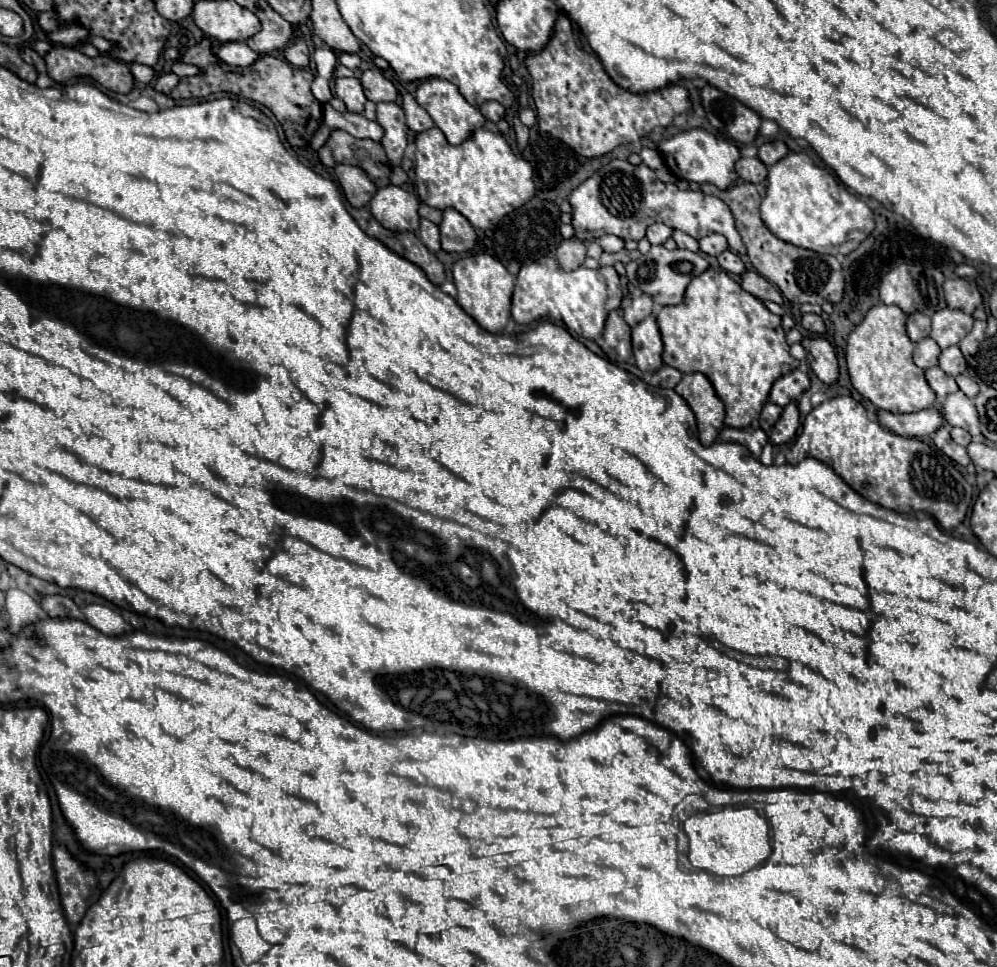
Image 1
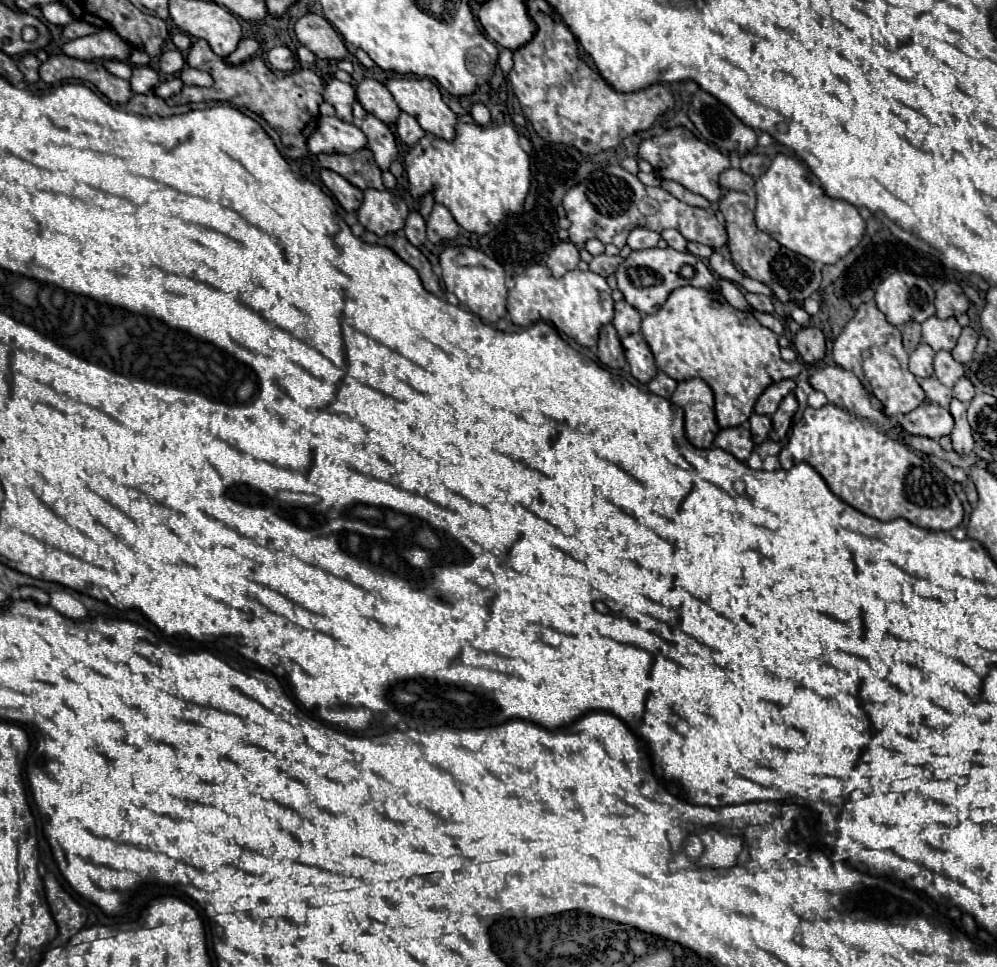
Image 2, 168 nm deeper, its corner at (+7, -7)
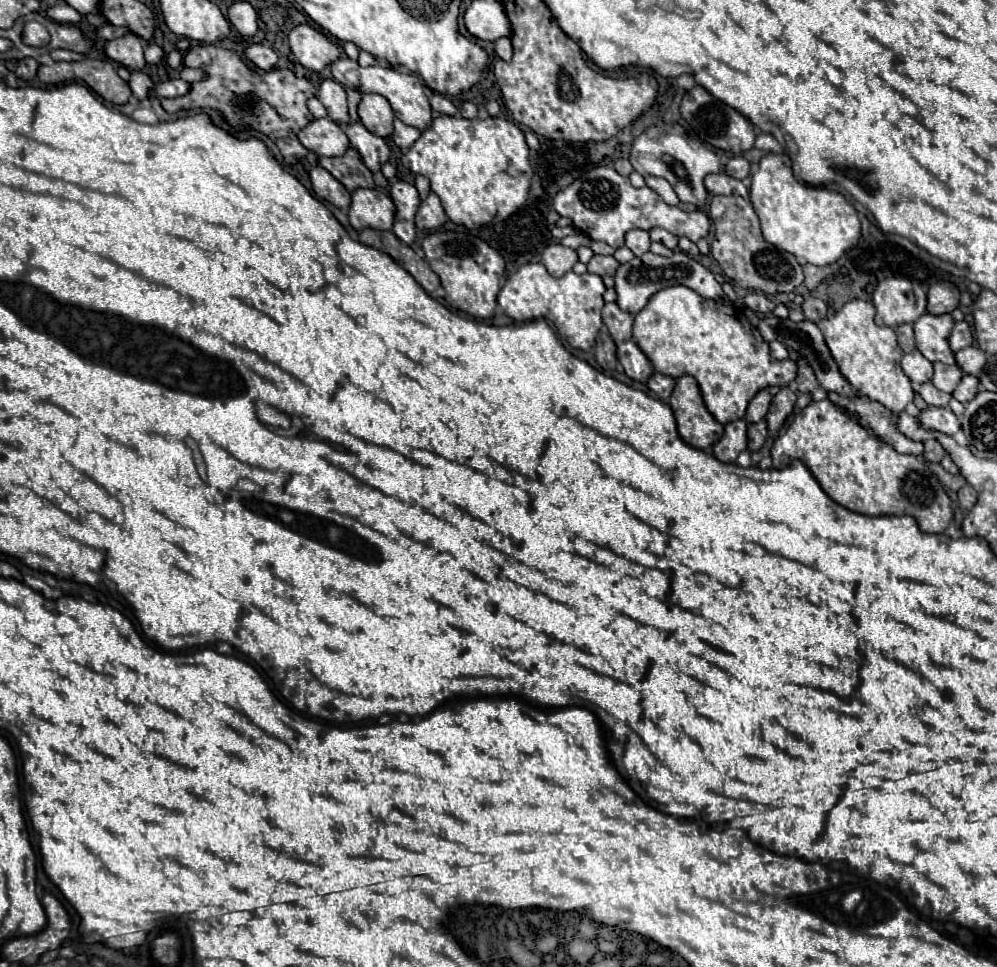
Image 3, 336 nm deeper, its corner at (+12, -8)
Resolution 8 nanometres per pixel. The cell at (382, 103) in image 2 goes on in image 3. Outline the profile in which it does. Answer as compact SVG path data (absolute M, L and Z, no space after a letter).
M363 93L361 103L359 103L359 117L361 123L379 137L389 137L393 133L393 111L387 99L383 95L375 93Z

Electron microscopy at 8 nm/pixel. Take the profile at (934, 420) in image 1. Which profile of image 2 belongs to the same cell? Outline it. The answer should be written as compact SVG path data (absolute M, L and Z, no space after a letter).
M926 402L922 406L918 406L916 410L898 416L896 422L900 422L900 426L904 426L904 430L908 430L908 434L928 436L932 440L940 440L942 436L946 436L954 430L952 414L946 408L936 406L932 402Z

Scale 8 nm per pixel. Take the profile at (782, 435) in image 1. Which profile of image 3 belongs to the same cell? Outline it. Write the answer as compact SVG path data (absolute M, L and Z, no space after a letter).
M781 387L781 391L773 397L773 401L771 401L771 409L769 409L769 413L767 413L767 427L769 427L769 431L777 431L783 423L785 423L785 419L789 417L789 413L793 411L793 405L795 405L795 393L793 393L793 389L791 387Z

